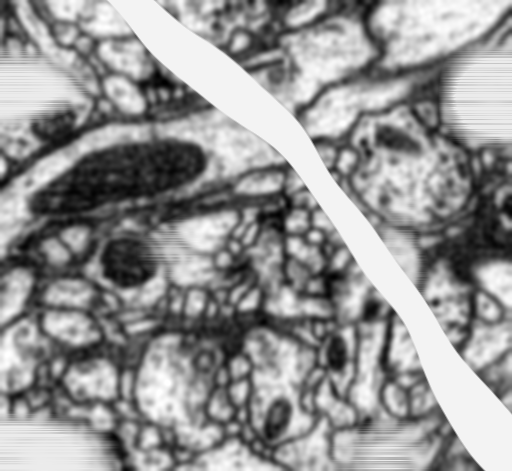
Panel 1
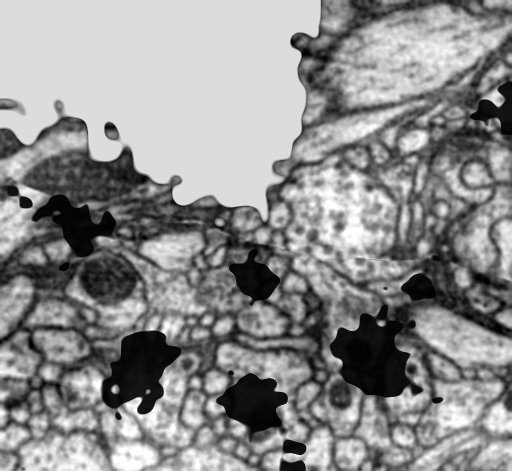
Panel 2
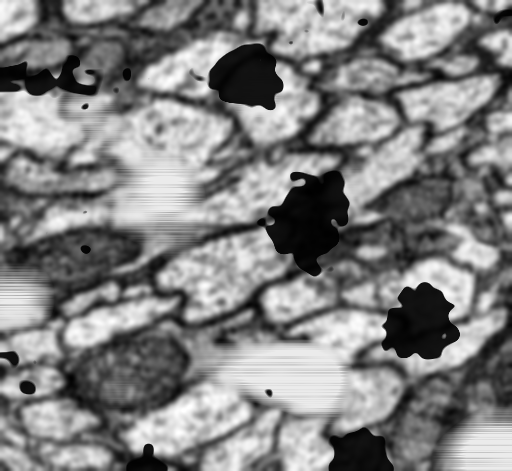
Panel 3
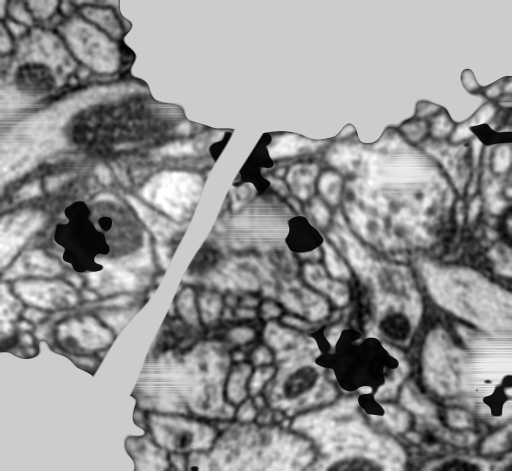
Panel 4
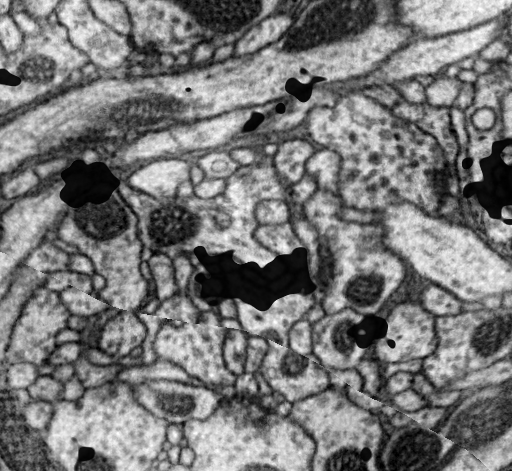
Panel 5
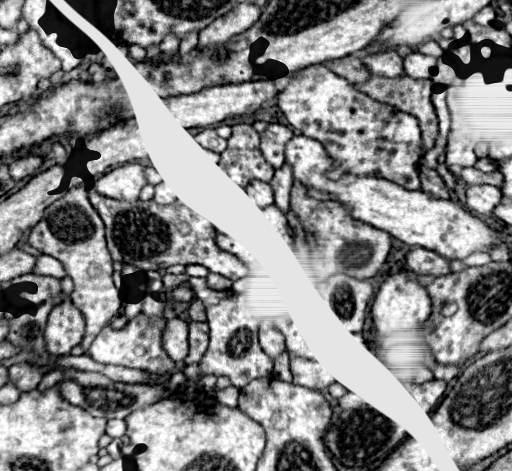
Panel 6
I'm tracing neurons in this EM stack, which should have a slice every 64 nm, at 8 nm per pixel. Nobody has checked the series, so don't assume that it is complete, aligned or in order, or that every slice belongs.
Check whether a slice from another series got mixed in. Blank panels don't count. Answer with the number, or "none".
3

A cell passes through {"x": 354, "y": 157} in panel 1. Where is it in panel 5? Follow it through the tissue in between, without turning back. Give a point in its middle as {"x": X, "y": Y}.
{"x": 324, "y": 166}

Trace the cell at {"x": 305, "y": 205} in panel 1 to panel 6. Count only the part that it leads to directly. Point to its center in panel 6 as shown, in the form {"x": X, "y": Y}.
{"x": 281, "y": 186}

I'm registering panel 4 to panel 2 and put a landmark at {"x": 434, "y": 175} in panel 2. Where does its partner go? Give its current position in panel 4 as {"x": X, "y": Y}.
{"x": 498, "y": 154}

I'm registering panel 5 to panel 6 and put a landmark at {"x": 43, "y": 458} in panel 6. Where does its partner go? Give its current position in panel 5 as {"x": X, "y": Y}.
{"x": 107, "y": 455}

